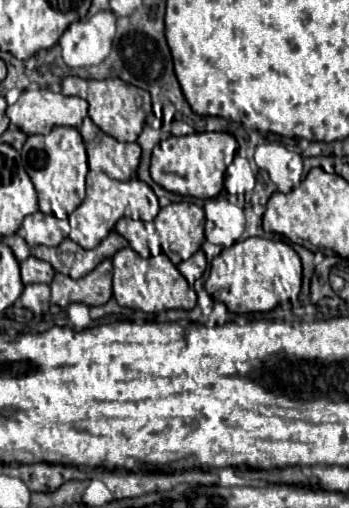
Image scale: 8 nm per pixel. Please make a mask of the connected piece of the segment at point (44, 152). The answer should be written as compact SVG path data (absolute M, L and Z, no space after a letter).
M55 126L47 136L29 136L21 150L23 168L35 184L39 196L39 210L65 220L86 196L87 152L79 130Z

